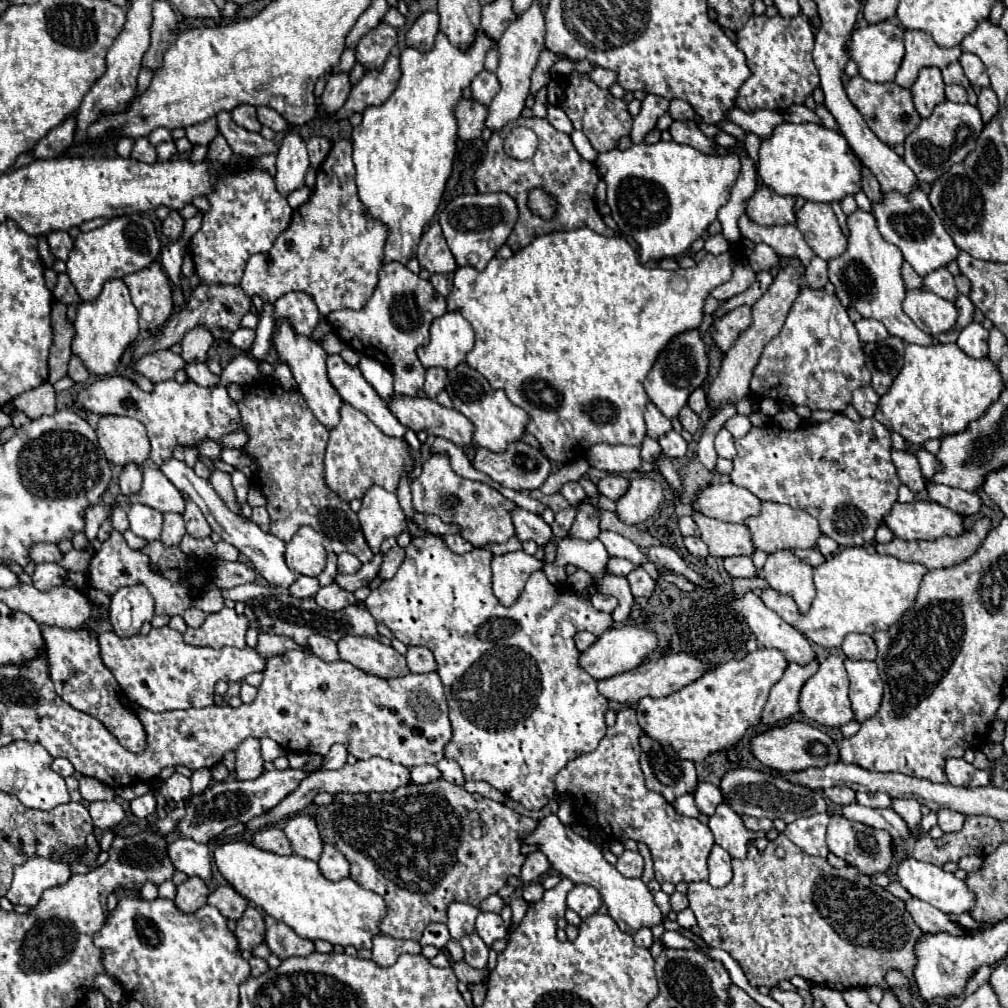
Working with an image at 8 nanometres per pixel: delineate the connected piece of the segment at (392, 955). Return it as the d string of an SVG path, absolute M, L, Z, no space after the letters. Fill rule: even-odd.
M377 933L373 939L373 961L381 967L393 965L397 961L399 955L403 953L421 953L421 943L413 941L413 939L395 939L383 933Z

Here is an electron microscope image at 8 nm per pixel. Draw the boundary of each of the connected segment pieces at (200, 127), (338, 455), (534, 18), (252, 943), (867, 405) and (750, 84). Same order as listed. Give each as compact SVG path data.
M211 117L211 119L203 121L203 123L197 123L197 125L187 127L185 131L187 131L187 139L189 139L193 145L207 145L207 143L211 143L211 141L217 137L217 133L219 133L219 129L217 129L217 119Z
M343 403L341 421L335 429L331 429L325 453L325 481L331 491L335 491L347 503L351 499L361 499L365 491L373 485L379 485L395 493L401 473L409 471L411 465L413 465L411 449L405 441L387 437L361 411L353 409L349 403Z
M531 3L531 7L523 15L519 15L499 39L497 77L501 83L501 91L495 95L495 99L489 105L489 117L487 117L489 129L499 131L505 123L515 121L521 115L525 107L525 97L529 95L529 77L537 67L543 49L545 49L545 13L541 3Z
M249 905L245 909L245 913L241 915L241 919L237 921L235 935L237 935L239 947L243 951L253 951L257 945L261 945L263 943L263 935L265 935L263 913L257 907Z
M869 385L867 387L859 387L859 389L853 391L851 405L857 409L857 413L861 417L873 417L877 403L879 403L879 395Z
M751 15L749 21L743 25L743 29L737 31L737 47L739 51L745 53L747 57L747 67L751 69L751 77L739 87L737 99L735 99L735 107L743 109L745 113L753 113L753 111L761 111L761 109L769 109L769 111L787 111L791 105L803 105L805 99L813 93L815 87L819 87L819 75L817 75L817 67L813 63L813 31L811 31L811 23L805 15L797 15L791 19L785 19L781 15L775 17L767 17L767 15Z

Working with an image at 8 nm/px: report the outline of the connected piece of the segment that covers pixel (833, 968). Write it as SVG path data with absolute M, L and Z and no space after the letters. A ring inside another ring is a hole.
M783 833L775 841L769 841L765 851L759 851L751 843L745 859L733 859L733 879L723 889L713 889L709 883L697 881L689 885L687 897L705 943L727 951L741 965L753 987L765 985L771 989L783 979L801 975L811 983L837 991L849 987L865 989L871 985L887 989L883 977L889 967L903 971L913 981L913 945L921 937L921 929L905 911L905 903L851 865L837 869L827 859L807 855ZM779 847L783 849L783 857L777 855Z

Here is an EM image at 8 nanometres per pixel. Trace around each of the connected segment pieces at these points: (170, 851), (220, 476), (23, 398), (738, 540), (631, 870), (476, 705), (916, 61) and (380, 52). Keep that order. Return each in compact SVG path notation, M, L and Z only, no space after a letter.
M177 839L167 845L167 855L171 859L171 865L177 871L187 873L189 877L197 875L205 883L211 879L211 853L207 845L195 843L191 839Z
M215 469L215 471L211 473L209 481L211 481L211 485L215 487L217 495L223 499L223 503L227 505L227 509L231 509L231 511L235 511L235 513L239 515L239 513L241 513L241 505L239 505L239 501L237 501L237 497L235 497L235 489L233 489L233 485L231 485L231 475Z
M43 383L31 391L21 393L13 399L17 411L23 411L29 419L39 419L41 415L55 413L55 391L51 383Z
M693 513L695 523L701 529L701 539L707 543L709 553L713 557L731 557L731 555L747 555L755 553L755 545L751 533L745 525L725 523L719 519L705 517L701 513Z
M625 851L617 859L615 867L623 877L641 877L641 873L643 873L643 857L641 857L639 851Z
M423 535L423 537L415 537L411 541L411 545L405 549L405 561L401 563L399 571L395 573L393 579L383 581L377 589L371 591L371 595L365 599L367 611L375 617L377 623L385 623L391 633L405 645L421 645L433 651L435 661L437 661L437 673L443 681L445 687L445 697L449 701L449 719L451 719L451 727L453 727L453 737L449 741L449 745L445 747L445 757L455 759L467 781L487 781L489 785L493 785L497 791L501 791L503 795L519 801L523 807L535 811L541 809L549 803L549 799L553 799L555 795L555 775L571 761L577 759L579 755L587 755L591 751L595 751L595 747L599 745L599 739L603 739L607 725L605 725L605 711L609 707L609 701L597 691L597 681L579 665L579 649L575 647L575 633L579 631L589 631L593 635L603 635L603 631L607 631L609 627L613 627L613 617L611 613L603 613L597 611L593 607L593 603L581 595L577 595L573 589L557 589L553 583L549 583L547 575L543 575L543 571L535 571L529 581L527 587L524 587L517 601L509 606L501 605L497 601L497 597L491 591L491 557L493 553L487 549L473 549L471 553L465 555L457 555L453 553L445 541L439 535Z
M905 31L905 57L903 57L903 63L897 71L897 77L895 77L895 83L909 89L915 79L917 79L917 73L919 69L923 67L937 67L937 69L943 69L947 67L949 63L953 61L959 61L961 57L961 47L939 47L933 37L925 31Z
M379 23L357 43L357 61L367 69L381 69L389 51L397 45L397 31L385 23Z

